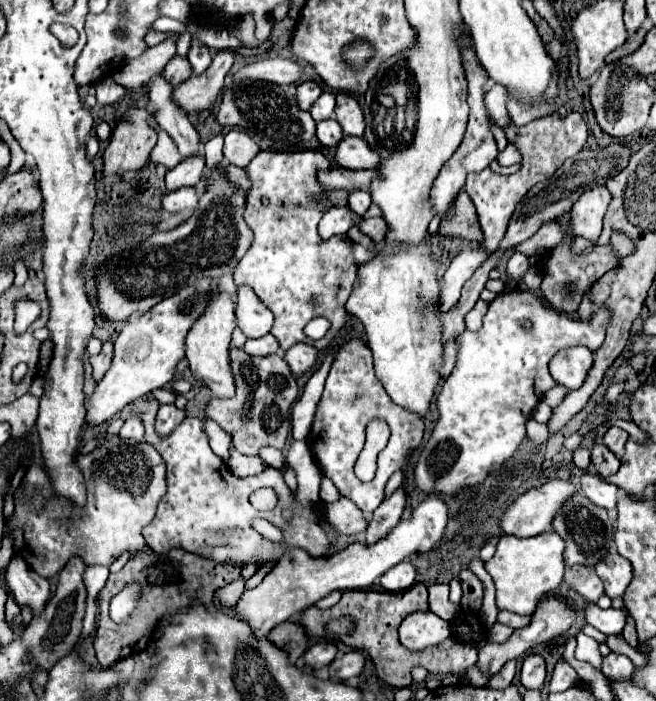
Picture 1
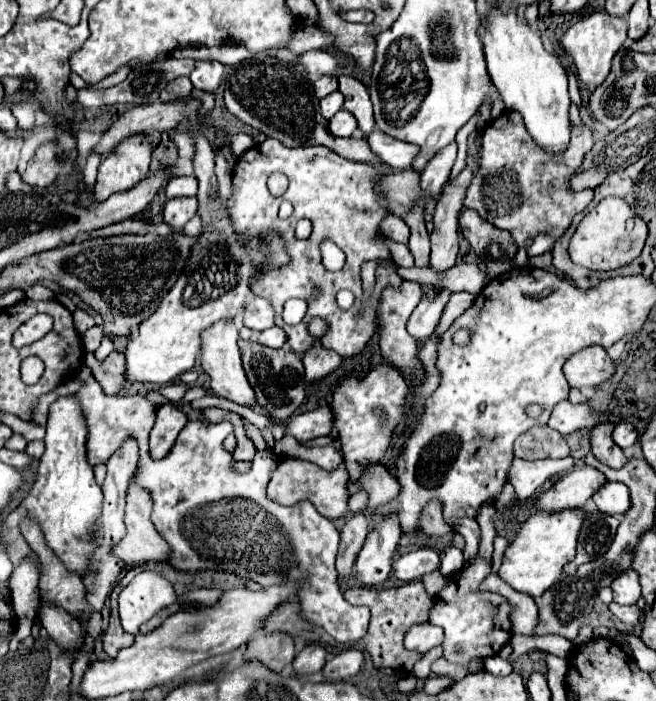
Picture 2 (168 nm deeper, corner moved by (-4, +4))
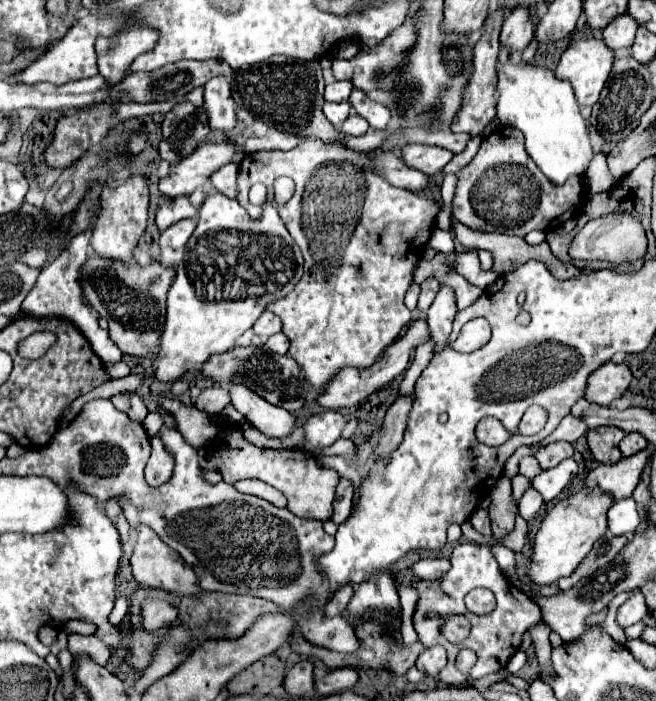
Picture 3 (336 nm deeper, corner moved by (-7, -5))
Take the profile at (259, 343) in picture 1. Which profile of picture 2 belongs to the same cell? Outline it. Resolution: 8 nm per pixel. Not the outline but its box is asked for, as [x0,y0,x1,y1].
[258,325,286,349]

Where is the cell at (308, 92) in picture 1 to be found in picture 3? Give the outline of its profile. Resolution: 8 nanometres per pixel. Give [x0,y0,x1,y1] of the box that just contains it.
[325,82,353,102]

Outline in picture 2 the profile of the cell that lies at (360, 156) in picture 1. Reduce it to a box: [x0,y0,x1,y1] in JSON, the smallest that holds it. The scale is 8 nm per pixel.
[366,131,418,171]

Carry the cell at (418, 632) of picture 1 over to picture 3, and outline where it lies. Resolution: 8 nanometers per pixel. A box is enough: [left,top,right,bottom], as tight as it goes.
[417,646,447,676]

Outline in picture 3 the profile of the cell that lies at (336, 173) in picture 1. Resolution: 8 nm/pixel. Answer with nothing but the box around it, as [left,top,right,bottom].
[453,220,581,280]

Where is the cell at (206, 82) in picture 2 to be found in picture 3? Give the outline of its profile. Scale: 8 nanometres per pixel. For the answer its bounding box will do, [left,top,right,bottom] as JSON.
[203,76,235,130]

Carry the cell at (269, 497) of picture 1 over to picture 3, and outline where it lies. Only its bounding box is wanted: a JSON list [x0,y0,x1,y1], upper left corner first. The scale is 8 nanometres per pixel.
[217,426,339,520]

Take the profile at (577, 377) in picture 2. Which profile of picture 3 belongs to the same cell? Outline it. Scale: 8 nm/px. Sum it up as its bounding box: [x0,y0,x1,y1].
[585,362,631,406]

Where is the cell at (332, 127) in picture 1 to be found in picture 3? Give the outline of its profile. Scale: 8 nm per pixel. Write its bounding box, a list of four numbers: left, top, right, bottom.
[341,112,369,136]

